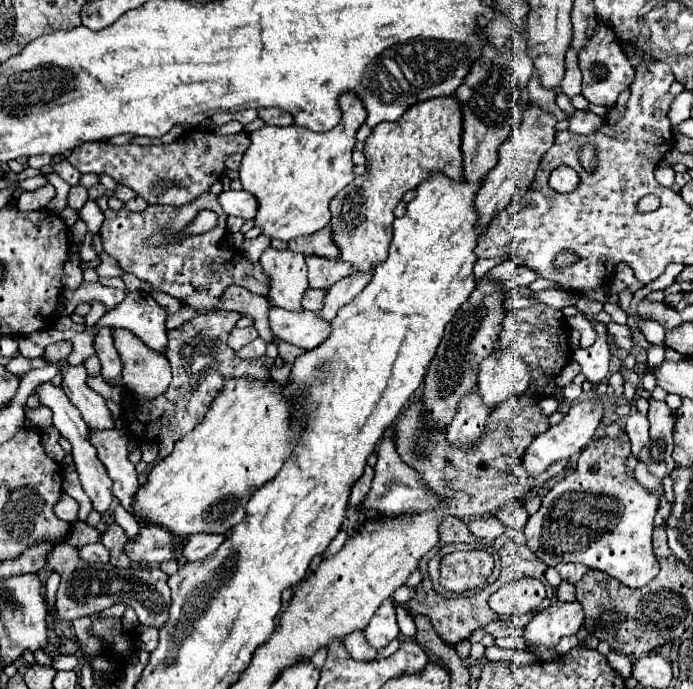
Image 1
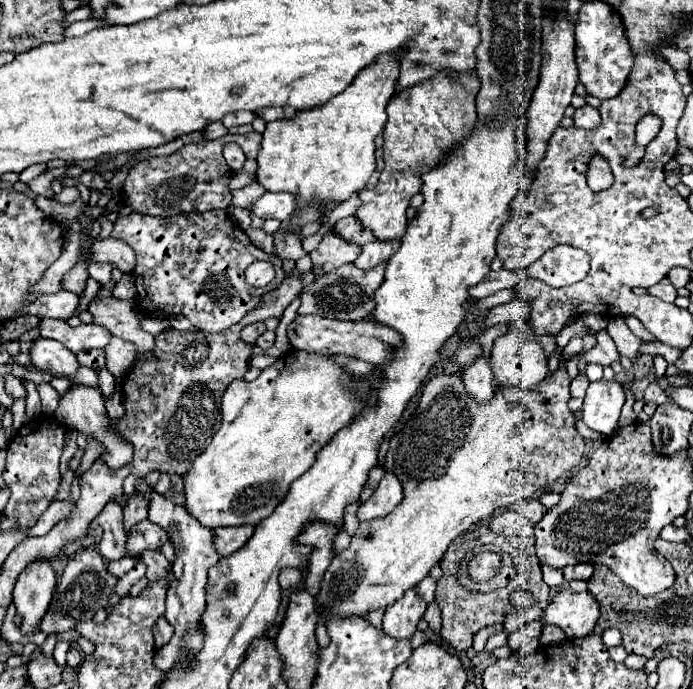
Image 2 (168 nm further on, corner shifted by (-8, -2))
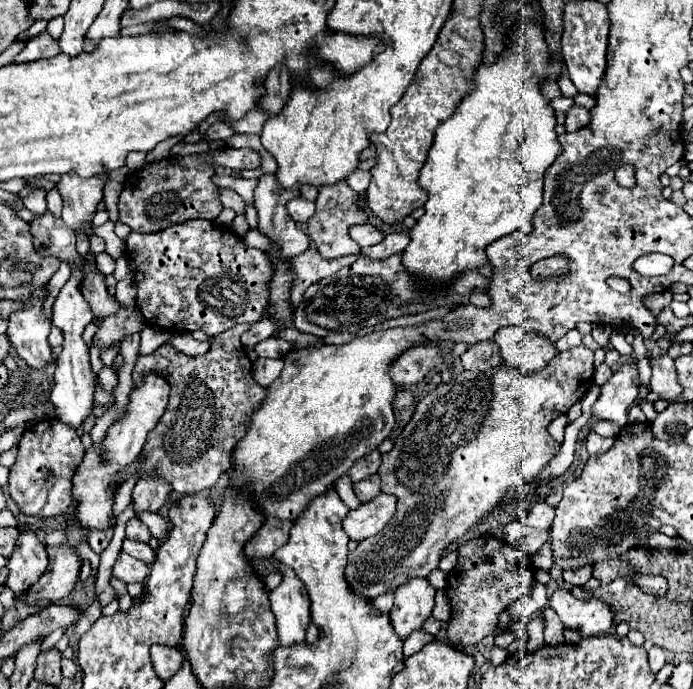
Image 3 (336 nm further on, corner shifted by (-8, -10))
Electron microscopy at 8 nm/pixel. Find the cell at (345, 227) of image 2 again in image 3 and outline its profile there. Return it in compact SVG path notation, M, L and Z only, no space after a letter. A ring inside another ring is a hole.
M363 224L363 226L353 226L349 230L351 238L361 246L361 248L367 248L367 246L373 246L373 244L379 244L385 236L381 230L377 230L375 226L371 224Z

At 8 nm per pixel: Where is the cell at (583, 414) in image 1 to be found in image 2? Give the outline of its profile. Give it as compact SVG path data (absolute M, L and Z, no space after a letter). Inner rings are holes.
M615 380L591 382L585 398L587 402L583 402L581 408L581 420L603 436L611 436L617 430L619 412L625 404L623 386Z

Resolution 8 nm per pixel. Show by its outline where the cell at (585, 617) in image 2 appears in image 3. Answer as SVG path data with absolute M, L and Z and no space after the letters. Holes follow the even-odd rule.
M559 588L551 594L549 606L559 614L563 626L567 628L581 628L583 638L599 636L609 632L613 626L615 614L609 604L599 598L575 598L569 590Z

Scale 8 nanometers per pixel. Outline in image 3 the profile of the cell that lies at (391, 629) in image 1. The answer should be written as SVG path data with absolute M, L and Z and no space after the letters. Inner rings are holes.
M409 578L395 590L395 606L391 610L391 622L399 636L407 638L413 630L419 630L431 616L435 606L435 588L427 578Z

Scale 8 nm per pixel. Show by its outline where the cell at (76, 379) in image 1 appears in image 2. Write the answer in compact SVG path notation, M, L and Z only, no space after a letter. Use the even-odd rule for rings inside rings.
M41 336L35 340L35 346L31 348L31 364L41 370L57 372L67 378L71 378L79 368L77 356L69 352L69 348Z

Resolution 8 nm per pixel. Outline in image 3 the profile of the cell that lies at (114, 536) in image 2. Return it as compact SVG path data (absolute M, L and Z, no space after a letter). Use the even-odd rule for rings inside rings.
M121 552L115 566L113 566L113 576L117 576L123 582L139 582L143 584L149 574L149 568L145 562Z

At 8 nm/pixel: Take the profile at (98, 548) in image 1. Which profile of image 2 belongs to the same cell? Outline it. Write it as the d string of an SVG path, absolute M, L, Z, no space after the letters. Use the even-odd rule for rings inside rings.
M143 520L141 524L135 524L137 530L129 532L129 538L127 538L127 556L131 558L141 558L141 554L145 550L159 550L167 540L167 532L153 524L151 520Z

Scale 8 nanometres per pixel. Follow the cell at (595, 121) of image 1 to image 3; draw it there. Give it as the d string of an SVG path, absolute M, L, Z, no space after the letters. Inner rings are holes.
M573 104L573 106L567 110L565 130L567 130L567 132L575 132L575 130L583 128L587 122L589 122L589 110L587 110L587 108L583 108L583 106Z

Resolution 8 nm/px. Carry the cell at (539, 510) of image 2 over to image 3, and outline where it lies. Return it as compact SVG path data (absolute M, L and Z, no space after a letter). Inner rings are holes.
M539 502L539 504L535 504L535 506L531 508L531 512L523 518L523 522L525 522L527 526L531 526L531 528L543 530L543 528L549 528L549 526L551 526L553 518L555 518L555 508L551 508L547 502Z

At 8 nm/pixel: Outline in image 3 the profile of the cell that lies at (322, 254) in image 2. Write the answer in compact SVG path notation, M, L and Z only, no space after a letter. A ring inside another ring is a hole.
M341 180L335 184L321 186L315 198L315 204L317 204L317 212L309 220L309 236L317 244L317 250L321 252L321 256L331 260L331 258L347 256L347 254L357 254L361 248L351 240L349 228L355 224L369 222L369 216L357 206L357 194L347 186L347 182Z

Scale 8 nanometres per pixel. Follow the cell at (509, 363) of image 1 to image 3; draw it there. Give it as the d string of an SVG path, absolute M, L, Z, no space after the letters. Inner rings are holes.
M521 326L499 328L493 340L501 348L501 360L505 366L519 368L523 372L535 372L557 354L555 344L543 334L527 332Z

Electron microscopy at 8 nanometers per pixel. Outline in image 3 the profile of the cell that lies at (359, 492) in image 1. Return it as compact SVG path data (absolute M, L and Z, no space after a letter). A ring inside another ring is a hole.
M373 474L373 476L369 476L367 480L355 482L355 484L353 484L353 490L355 490L355 494L357 494L357 498L359 498L361 502L373 500L373 498L381 492L381 488L379 488L379 476Z

